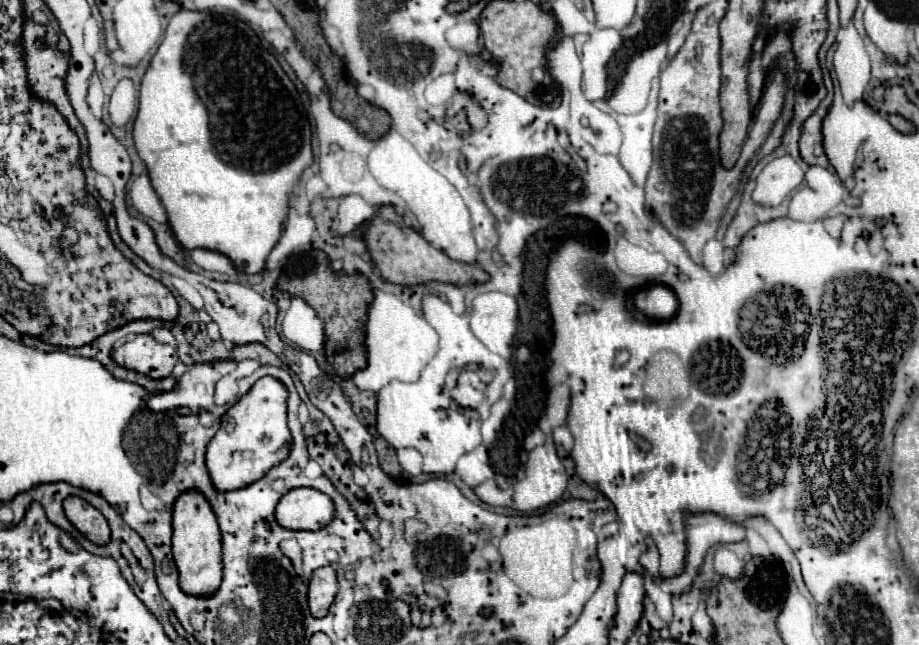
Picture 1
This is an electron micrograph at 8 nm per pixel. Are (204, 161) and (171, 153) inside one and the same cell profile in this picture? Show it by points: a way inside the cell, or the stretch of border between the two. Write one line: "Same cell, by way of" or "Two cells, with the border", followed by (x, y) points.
Same cell, by way of (187, 153)

